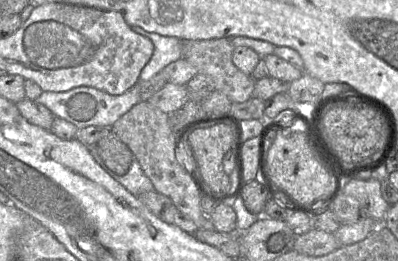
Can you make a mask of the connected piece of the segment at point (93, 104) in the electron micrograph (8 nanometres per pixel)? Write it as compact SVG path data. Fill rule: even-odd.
M136 84L121 95L109 95L93 87L81 86L65 92L42 92L35 101L48 108L55 117L74 124L78 129L83 129L90 126L111 127L141 99Z

